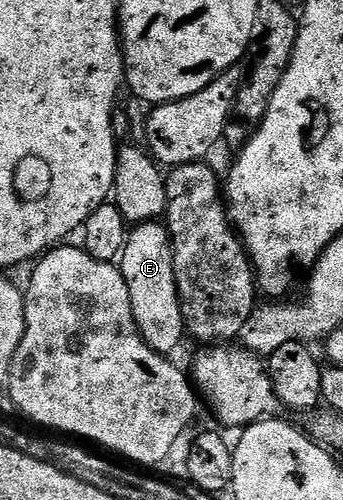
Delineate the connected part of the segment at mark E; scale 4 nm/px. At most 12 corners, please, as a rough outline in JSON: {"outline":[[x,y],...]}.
{"outline":[[165,222],[137,224],[120,270],[157,355],[187,338]]}

